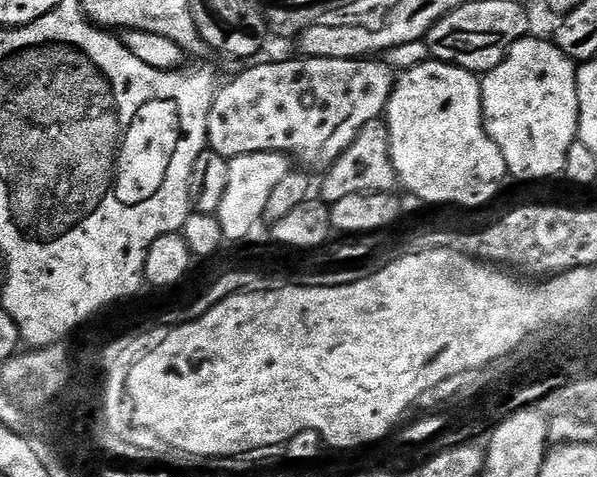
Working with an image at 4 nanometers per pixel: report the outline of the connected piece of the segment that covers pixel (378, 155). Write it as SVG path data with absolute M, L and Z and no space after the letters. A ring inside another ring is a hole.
M382 118L372 120L372 124L364 124L360 128L360 136L348 144L348 148L321 175L321 201L333 204L344 200L344 196L357 194L394 194L400 183L396 176L396 168L390 155L390 137L388 128Z

